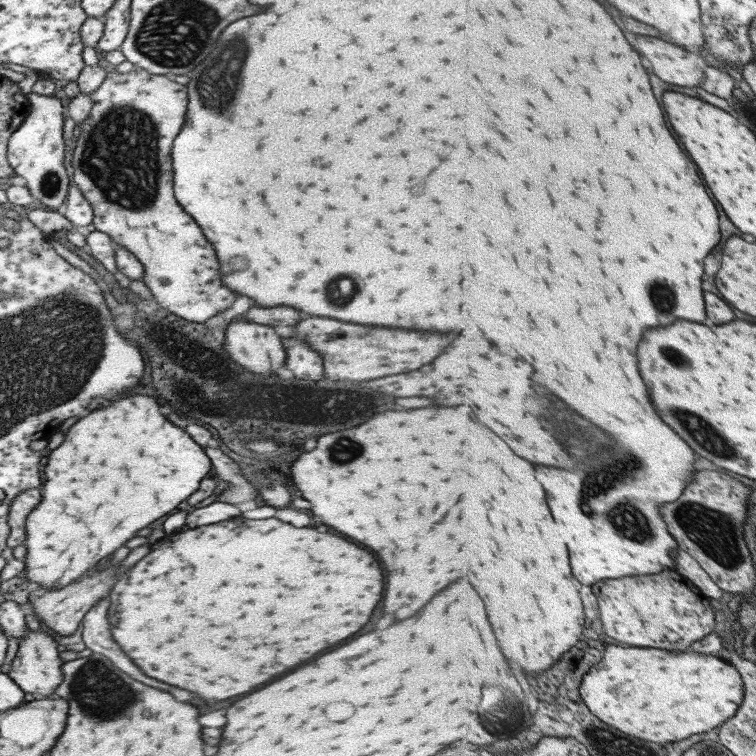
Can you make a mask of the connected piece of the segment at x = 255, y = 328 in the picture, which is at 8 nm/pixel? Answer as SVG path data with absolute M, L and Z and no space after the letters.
M232 321L226 328L226 350L230 358L248 372L266 376L276 373L286 363L286 345L272 326Z

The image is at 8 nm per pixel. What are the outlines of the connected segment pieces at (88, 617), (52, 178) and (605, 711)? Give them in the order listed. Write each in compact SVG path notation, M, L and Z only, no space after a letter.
M102 598L98 604L94 604L88 610L88 613L84 615L83 641L85 642L86 648L90 648L92 652L96 654L104 654L106 658L112 660L112 664L116 668L120 668L122 672L126 672L128 676L132 676L134 680L142 682L142 684L148 684L152 688L158 688L162 692L170 692L174 698L182 700L182 702L188 702L192 698L190 692L186 690L178 690L174 686L168 686L164 682L158 682L154 678L148 678L142 674L142 670L138 670L136 664L132 664L132 660L118 648L118 644L112 640L110 636L110 628L108 628L108 618L106 618L106 612L110 608L110 598Z
M30 92L26 95L30 110L24 122L8 141L7 161L18 176L26 180L26 188L38 202L50 208L64 209L70 180L64 169L66 146L64 144L64 106L56 96L40 96Z
M608 646L606 658L590 670L581 686L581 696L602 720L660 744L686 740L722 726L738 714L746 695L743 674L722 658L694 650L670 652L624 646Z

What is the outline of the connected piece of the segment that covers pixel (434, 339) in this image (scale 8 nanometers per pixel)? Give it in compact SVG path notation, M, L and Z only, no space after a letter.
M308 318L296 324L290 339L300 338L312 351L316 350L326 368L326 378L330 380L374 380L390 374L418 370L430 364L454 338L456 334L418 334L408 330L374 328L350 322L338 322L334 318Z

